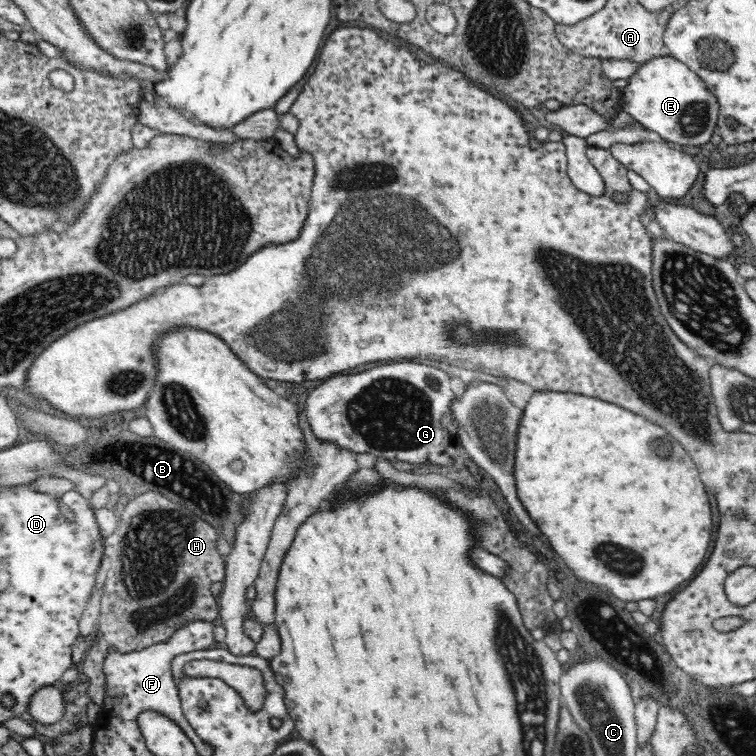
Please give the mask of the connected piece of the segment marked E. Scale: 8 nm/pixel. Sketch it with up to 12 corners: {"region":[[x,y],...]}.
{"region":[[671,55],[640,65],[620,107],[668,144],[701,146],[719,102]]}

